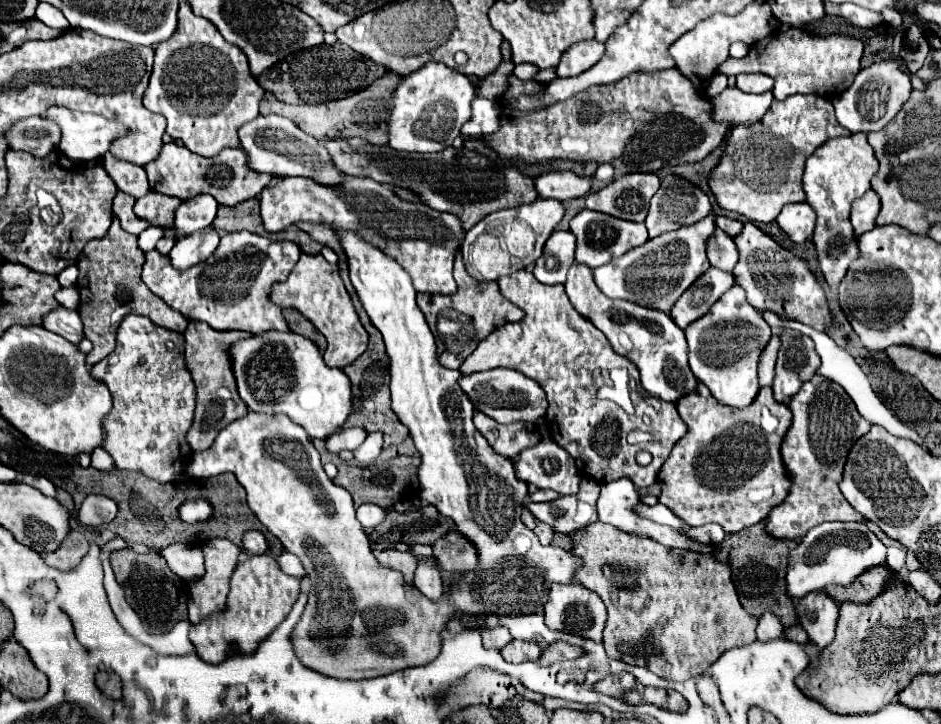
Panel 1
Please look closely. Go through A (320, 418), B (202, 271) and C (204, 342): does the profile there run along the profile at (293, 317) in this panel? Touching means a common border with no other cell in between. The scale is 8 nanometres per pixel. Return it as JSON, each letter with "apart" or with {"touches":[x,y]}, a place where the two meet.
{"A":{"touches":[308,339]},"B":{"touches":[285,319]},"C":"apart"}

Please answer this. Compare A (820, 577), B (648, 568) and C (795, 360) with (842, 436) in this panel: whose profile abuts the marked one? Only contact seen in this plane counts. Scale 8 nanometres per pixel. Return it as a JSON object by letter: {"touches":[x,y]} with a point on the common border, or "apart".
{"A":{"touches":[829,521]},"B":"apart","C":{"touches":[800,387]}}

